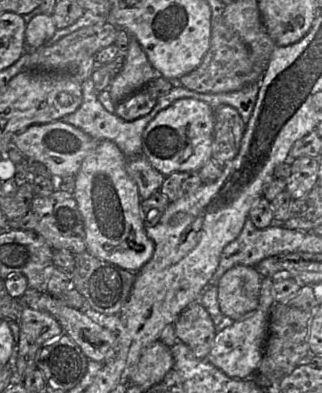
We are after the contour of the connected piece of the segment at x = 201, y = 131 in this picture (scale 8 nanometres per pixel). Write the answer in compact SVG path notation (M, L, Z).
M178 99L146 126L141 154L165 177L174 172L199 171L212 157L214 124L214 110L206 102Z

